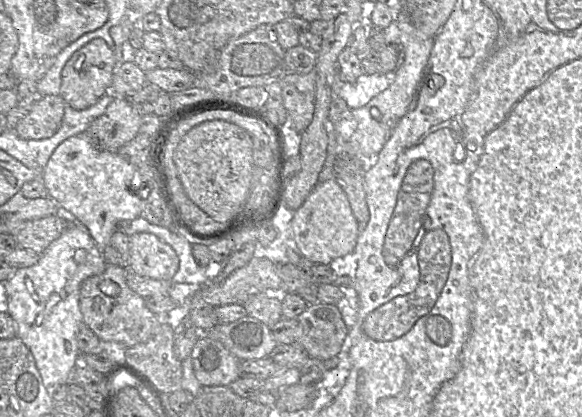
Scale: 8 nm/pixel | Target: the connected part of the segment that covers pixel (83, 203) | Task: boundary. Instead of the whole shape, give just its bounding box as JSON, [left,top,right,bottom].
[42,130,144,250]

